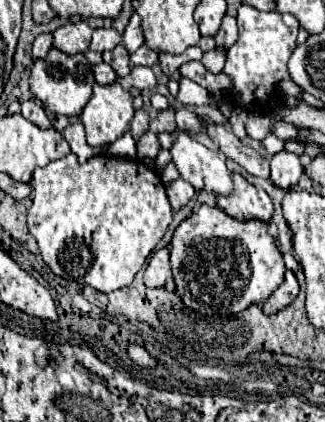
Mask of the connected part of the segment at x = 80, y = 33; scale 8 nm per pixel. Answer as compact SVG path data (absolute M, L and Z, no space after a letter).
M75 20L53 32L53 46L69 56L75 56L79 52L87 52L91 44L91 34L93 28L85 20Z

